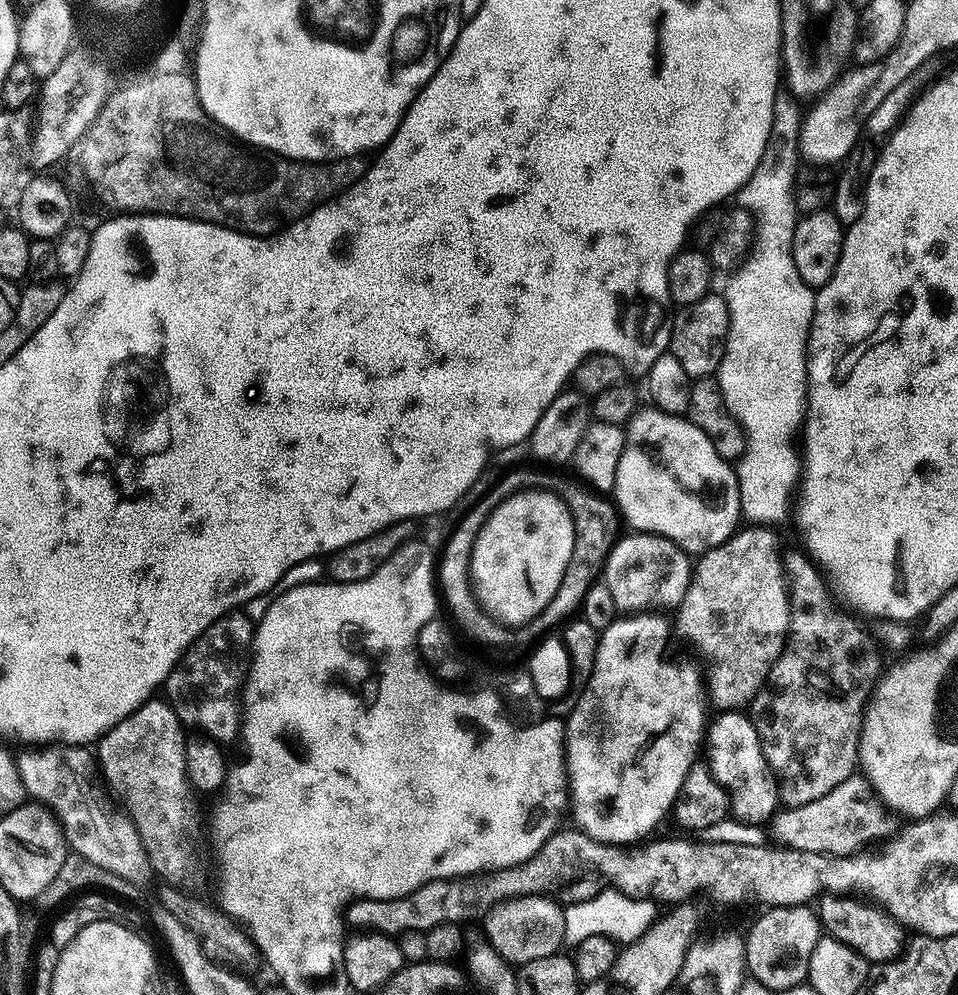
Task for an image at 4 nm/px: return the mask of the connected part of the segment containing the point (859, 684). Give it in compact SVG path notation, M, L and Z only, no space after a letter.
M790 551L785 555L784 575L788 578L790 602L788 639L784 641L782 654L774 662L763 688L750 705L752 725L758 730L762 754L766 754L766 762L776 776L780 802L785 808L806 806L806 802L814 802L822 798L822 794L830 794L834 786L846 782L846 778L850 778L857 771L864 710L868 707L872 690L882 675L881 649L877 642L868 633L867 627L855 620L855 615L847 616L836 605L837 597L825 573L805 556L800 552Z

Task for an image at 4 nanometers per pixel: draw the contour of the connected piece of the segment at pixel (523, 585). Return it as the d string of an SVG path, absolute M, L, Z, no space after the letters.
M546 488L513 491L486 518L472 551L472 589L488 614L505 626L530 622L554 598L570 554L574 554L574 522L566 502Z

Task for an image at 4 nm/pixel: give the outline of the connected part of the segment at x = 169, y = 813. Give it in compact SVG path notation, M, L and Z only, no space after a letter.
M153 698L147 700L138 710L134 710L134 714L130 714L122 722L118 722L118 726L114 726L100 737L98 747L100 747L100 768L104 771L104 776L108 779L108 784L114 791L120 795L120 800L124 803L124 808L128 811L127 819L136 827L136 832L140 835L140 842L148 855L148 867L153 873L164 879L163 883L168 886L183 885L183 880L188 880L196 872L196 867L200 864L200 856L196 851L200 848L200 843L204 840L204 820L200 817L200 804L195 800L194 789L188 783L188 775L186 774L186 758L184 757L184 746L186 743L185 725L180 723L180 719L174 714L174 710L168 705L167 699Z

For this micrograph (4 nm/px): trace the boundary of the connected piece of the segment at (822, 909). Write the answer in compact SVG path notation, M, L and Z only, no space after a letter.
M824 894L819 897L819 902L820 905L816 904L814 911L821 929L838 942L853 948L862 959L872 964L884 964L903 952L906 943L905 929L875 903L865 902L852 894Z

